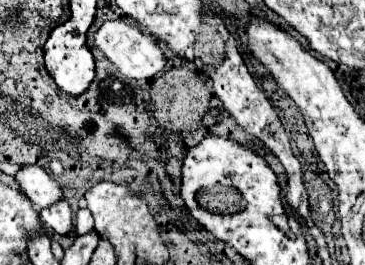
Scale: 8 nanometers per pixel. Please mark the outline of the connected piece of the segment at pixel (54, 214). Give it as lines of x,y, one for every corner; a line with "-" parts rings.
59,201
41,211
41,223
49,225
59,235
69,235
73,231
73,213
67,201

